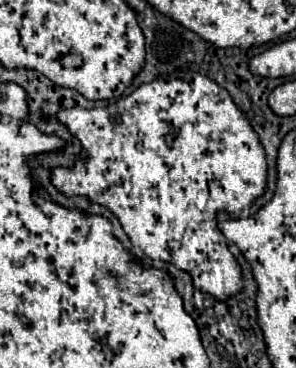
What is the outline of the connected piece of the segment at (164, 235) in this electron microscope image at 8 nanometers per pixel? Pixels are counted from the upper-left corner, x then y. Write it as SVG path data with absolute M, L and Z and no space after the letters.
M195 74L191 80L161 80L139 86L133 94L105 108L69 108L61 110L57 118L77 136L85 148L85 158L77 162L75 170L55 168L53 184L67 196L79 194L109 208L121 222L135 251L151 260L171 262L193 276L193 286L201 292L213 294L217 300L243 290L241 268L227 248L227 240L217 228L217 212L231 215L247 210L267 186L267 162L263 146L247 116L235 106L229 92Z

